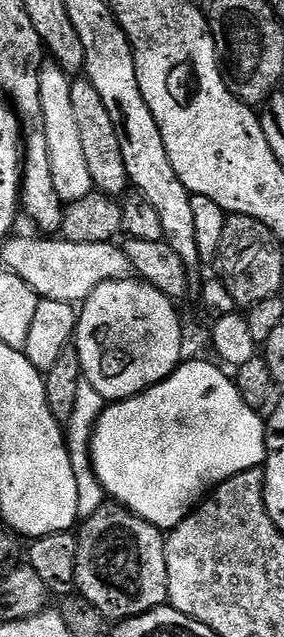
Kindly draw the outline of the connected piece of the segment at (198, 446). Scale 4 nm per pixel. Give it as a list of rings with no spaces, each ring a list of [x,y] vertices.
[[[189,361],[178,365],[173,376],[167,380],[161,381],[158,385],[153,385],[146,389],[143,393],[138,393],[135,397],[126,397],[118,400],[117,405],[110,407],[107,417],[102,418],[99,431],[99,449],[101,451],[101,481],[104,490],[117,500],[122,506],[129,508],[138,516],[144,518],[150,524],[157,526],[162,531],[172,531],[178,525],[184,523],[185,518],[212,494],[213,490],[221,485],[227,479],[231,479],[235,475],[239,475],[248,469],[255,469],[265,464],[267,456],[267,425],[263,420],[262,414],[254,409],[252,405],[246,401],[241,393],[241,389],[237,386],[236,380],[232,376],[229,377],[224,373],[226,370],[220,364],[212,365],[209,361]]]

